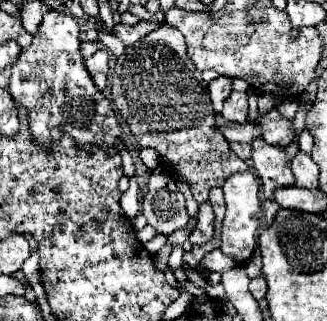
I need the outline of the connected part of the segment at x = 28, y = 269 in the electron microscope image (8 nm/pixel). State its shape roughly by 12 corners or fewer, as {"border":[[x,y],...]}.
{"border":[[39,254],[23,262],[23,274],[35,288],[37,300],[45,304],[45,292],[39,278]]}

